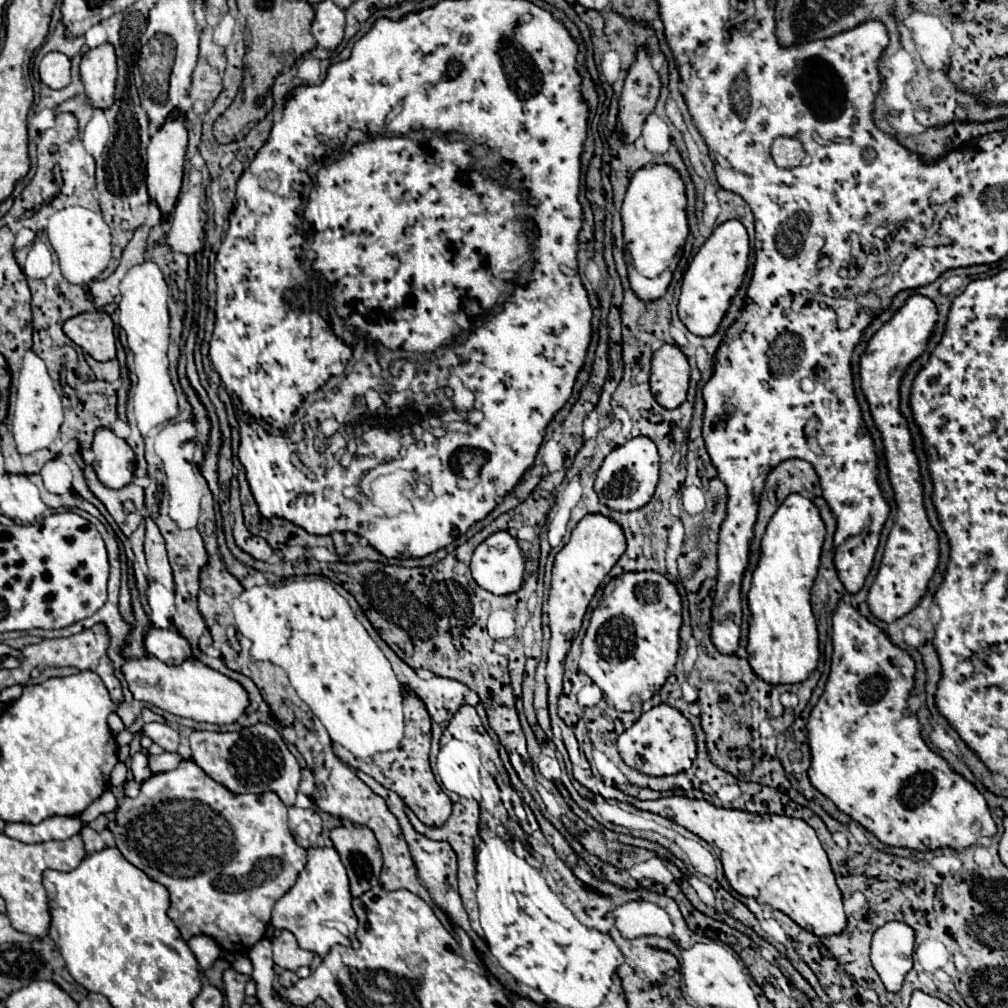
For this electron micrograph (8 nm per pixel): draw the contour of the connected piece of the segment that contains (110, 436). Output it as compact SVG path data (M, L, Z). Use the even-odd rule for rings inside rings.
M100 428L94 436L92 450L96 454L92 466L104 486L118 490L130 484L136 470L136 456L122 438L108 428Z

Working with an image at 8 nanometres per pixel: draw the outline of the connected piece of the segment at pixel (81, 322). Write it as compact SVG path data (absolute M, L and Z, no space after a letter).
M84 312L64 324L66 336L98 362L116 358L114 322L106 312Z

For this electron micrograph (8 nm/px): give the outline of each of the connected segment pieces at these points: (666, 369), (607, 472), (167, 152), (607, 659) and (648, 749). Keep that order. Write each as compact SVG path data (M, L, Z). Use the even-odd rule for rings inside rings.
M664 344L652 354L650 390L654 400L672 410L686 400L690 380L690 366L678 346Z
M638 436L628 440L622 446L616 446L604 460L596 482L594 490L598 494L598 500L608 506L610 510L618 512L632 512L642 508L644 504L650 502L654 496L656 484L658 484L658 470L660 470L660 456L654 446L654 442L646 436Z
M178 112L170 114L170 118L164 122L162 128L152 136L148 144L148 160L146 160L146 186L148 186L148 196L156 206L160 208L162 216L168 216L172 208L176 206L180 186L182 186L182 176L184 176L184 156L186 156L186 144L188 144L188 130L186 130L186 120Z
M628 572L612 578L604 586L604 594L592 612L590 626L584 634L580 670L592 678L592 682L604 692L610 704L620 712L630 712L642 706L660 692L662 684L674 670L680 646L680 624L682 624L682 604L676 586L658 572Z
M660 704L644 712L634 722L632 728L620 734L616 744L618 744L618 752L622 760L630 768L638 770L640 774L648 774L648 776L678 774L682 770L688 770L692 766L692 760L696 758L696 742L694 742L692 724L676 708L668 704Z

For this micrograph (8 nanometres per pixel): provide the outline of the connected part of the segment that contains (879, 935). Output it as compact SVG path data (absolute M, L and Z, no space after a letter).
M886 922L874 932L870 960L888 992L902 988L904 976L912 968L914 930L904 922Z

